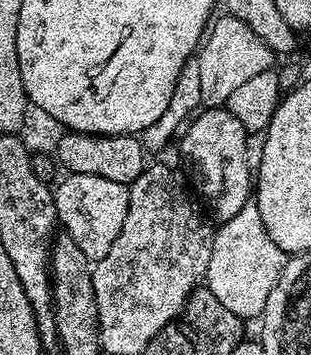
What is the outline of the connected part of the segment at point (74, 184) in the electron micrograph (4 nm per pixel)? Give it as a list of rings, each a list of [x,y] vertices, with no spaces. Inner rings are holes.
[[[67,173],[59,186],[54,186],[55,215],[62,232],[73,239],[77,247],[81,247],[87,260],[94,263],[109,255],[109,247],[121,235],[121,226],[125,224],[125,215],[129,211],[130,188],[121,183],[113,183],[113,179],[101,179],[101,175],[81,175]]]

